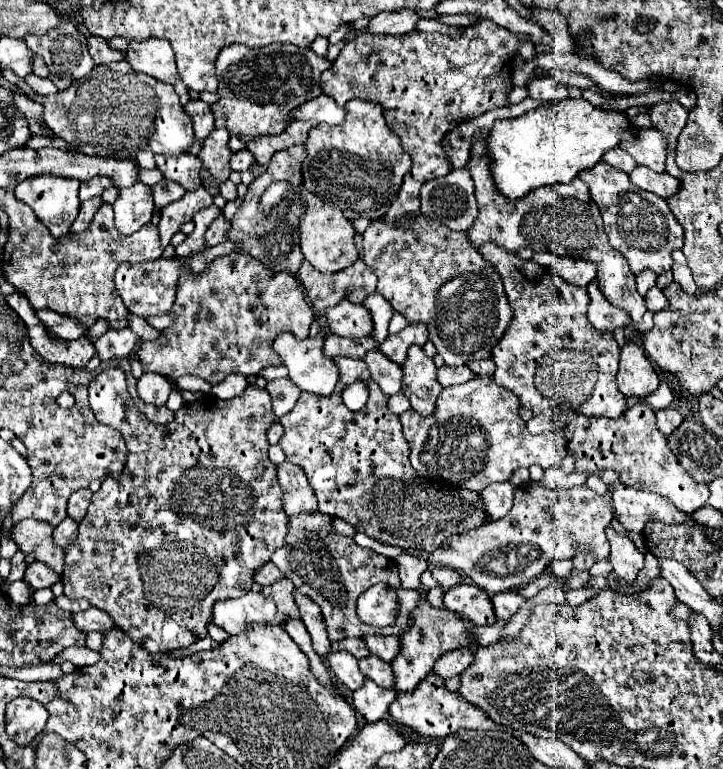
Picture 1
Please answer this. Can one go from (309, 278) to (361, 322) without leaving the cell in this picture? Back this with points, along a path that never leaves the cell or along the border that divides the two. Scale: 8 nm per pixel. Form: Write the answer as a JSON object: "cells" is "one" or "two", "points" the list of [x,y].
{"cells":"two","points":[[325,314],[330,308],[333,308],[336,304],[341,303],[342,300],[349,300],[352,304],[363,304]]}

